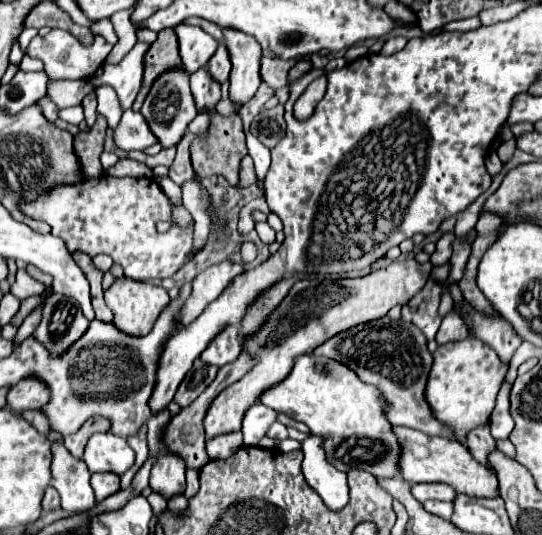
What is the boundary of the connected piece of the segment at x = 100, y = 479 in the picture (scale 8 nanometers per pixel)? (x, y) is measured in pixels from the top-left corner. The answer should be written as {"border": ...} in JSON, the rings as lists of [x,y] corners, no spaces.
{"border":[[[112,472],[92,474],[90,484],[92,484],[94,492],[96,492],[96,502],[102,502],[104,498],[108,498],[110,494],[120,490],[120,478],[118,478],[118,474],[112,474]]]}

